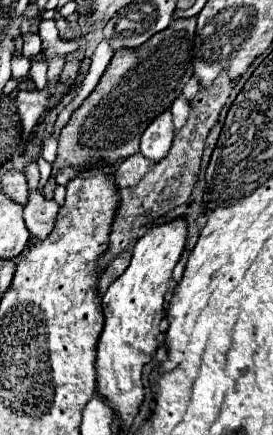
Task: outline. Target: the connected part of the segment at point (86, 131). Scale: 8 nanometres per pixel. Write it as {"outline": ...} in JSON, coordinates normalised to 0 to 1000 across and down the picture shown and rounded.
{"outline":[[[718,37],[637,41],[608,69],[557,83],[535,101],[520,101],[520,110],[447,110],[418,120],[344,211],[300,234],[220,303],[212,359],[190,372],[190,405],[154,437],[168,460],[198,455],[205,400],[227,386],[315,391],[330,372],[366,363],[381,377],[425,377],[513,345],[505,331],[520,303],[579,262],[630,244],[703,175],[696,110],[711,97],[711,69]]]}

